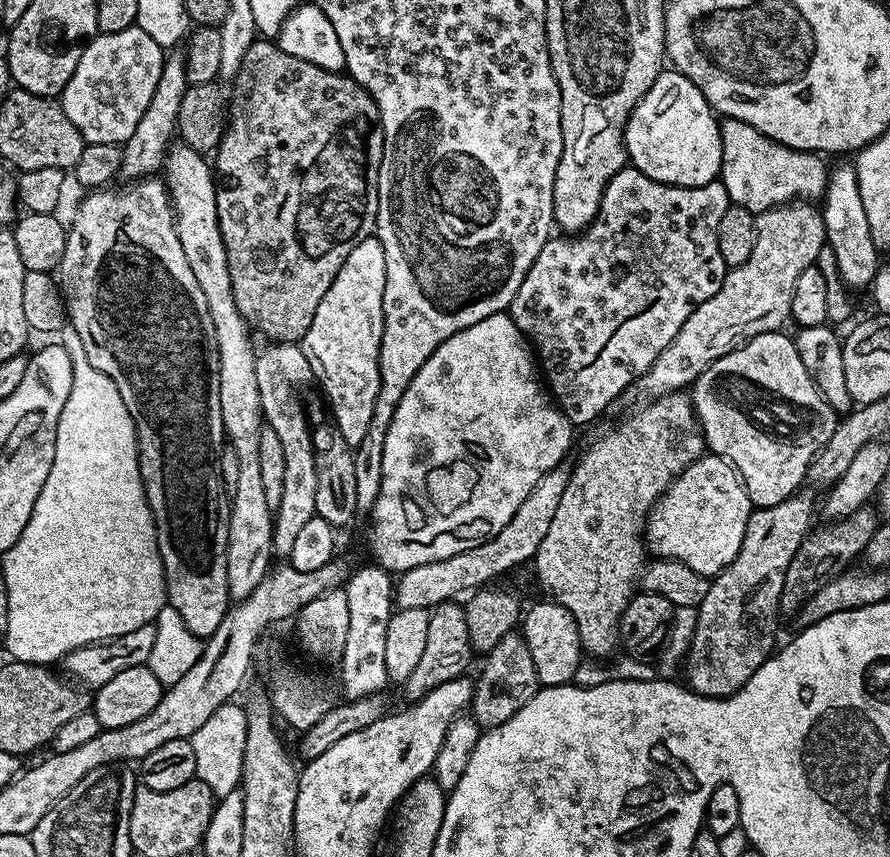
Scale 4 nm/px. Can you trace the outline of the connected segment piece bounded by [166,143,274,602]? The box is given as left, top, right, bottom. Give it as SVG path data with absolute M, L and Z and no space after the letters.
M177 143L166 157L166 187L168 198L172 201L172 214L176 218L178 242L182 242L182 250L186 254L186 262L190 262L190 270L194 273L198 286L206 298L206 306L210 310L210 318L216 331L216 345L220 351L220 401L222 402L222 422L224 434L230 450L238 454L238 482L230 486L230 503L228 505L228 541L226 542L226 578L228 579L228 595L239 602L252 594L263 582L274 564L272 550L272 527L274 510L266 502L258 459L258 438L265 425L262 406L260 405L258 381L255 374L257 349L252 349L250 329L245 324L242 314L234 302L234 292L230 286L228 273L228 251L218 226L218 206L216 205L216 181L213 169L201 153Z

